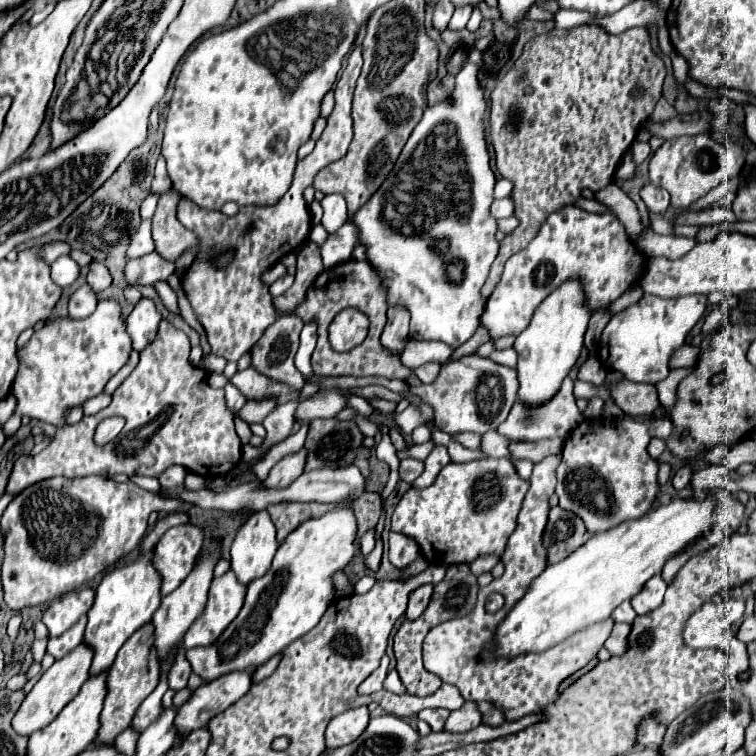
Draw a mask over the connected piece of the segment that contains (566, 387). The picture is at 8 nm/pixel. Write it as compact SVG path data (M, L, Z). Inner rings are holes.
M567 376L561 384L561 390L557 390L557 394L549 402L545 402L545 406L525 406L523 402L515 402L507 420L497 428L497 432L509 438L511 442L517 440L535 442L547 438L567 438L571 430L575 430L581 422L583 422L583 414L577 408L577 400L573 396L573 380Z

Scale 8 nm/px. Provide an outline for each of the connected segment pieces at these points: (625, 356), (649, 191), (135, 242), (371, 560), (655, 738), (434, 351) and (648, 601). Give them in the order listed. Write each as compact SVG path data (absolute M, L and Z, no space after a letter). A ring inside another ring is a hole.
M643 294L637 304L631 304L623 312L617 312L603 330L599 340L599 360L609 370L619 370L627 380L657 384L667 378L669 362L675 350L679 350L691 332L691 328L705 314L707 296L691 298L657 298L653 294Z
M653 184L643 186L641 198L647 204L647 208L655 214L665 214L669 208L669 192L661 190L659 186L653 186Z
M143 220L143 224L137 230L137 236L133 236L129 246L129 258L139 258L155 250L155 240L151 236L151 220Z
M377 542L375 550L365 558L365 564L371 568L371 570L379 570L379 564L381 564L381 554L383 554L383 544Z
M645 718L645 722L641 722L641 726L637 728L637 744L657 746L663 740L663 734L665 726L661 726L657 718Z
M409 340L409 344L405 346L401 360L405 366L409 368L417 368L421 364L427 362L441 362L445 364L451 356L453 348L445 346L445 342L417 342L417 340Z
M661 574L653 576L649 582L645 582L645 588L639 590L633 598L631 598L631 604L635 608L637 614L645 614L645 612L651 612L653 608L657 608L661 602L663 602L663 594L665 594L665 580L661 578Z

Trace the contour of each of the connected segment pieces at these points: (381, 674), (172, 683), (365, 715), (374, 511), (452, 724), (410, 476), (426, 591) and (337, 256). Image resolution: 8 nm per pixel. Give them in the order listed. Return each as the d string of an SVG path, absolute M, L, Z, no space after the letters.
M383 656L381 658L381 666L369 678L365 678L359 684L359 694L371 694L371 692L381 690L383 688L383 680L387 676L387 670L389 670L389 656Z
M181 646L181 650L177 652L177 656L173 660L173 666L169 670L169 688L173 688L173 690L185 688L187 680L189 680L189 674L191 674L191 666L185 658L185 648Z
M359 706L359 708L347 710L347 712L335 716L325 732L327 748L351 744L367 728L367 722L369 722L369 708L367 706Z
M367 492L359 498L355 498L351 504L351 510L357 518L357 548L361 546L361 538L365 532L373 530L381 518L383 512L383 500L381 500L381 492Z
M465 702L461 710L453 710L451 716L447 718L445 730L449 732L467 732L473 730L481 724L481 712L477 708L477 702Z
M406 458L400 461L399 477L409 484L419 477L424 470L424 463L414 458Z
M419 586L417 590L413 590L413 594L409 594L409 606L407 606L407 620L415 620L421 616L421 612L427 608L429 598L431 598L433 586Z
M353 222L343 224L337 232L329 234L327 242L321 246L323 264L327 270L351 260L353 248L357 246L357 226Z

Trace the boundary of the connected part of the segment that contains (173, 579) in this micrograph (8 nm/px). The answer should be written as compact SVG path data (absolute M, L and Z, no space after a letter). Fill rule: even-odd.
M181 524L169 528L155 546L153 566L161 574L161 594L171 594L189 574L201 552L205 534L201 526Z

